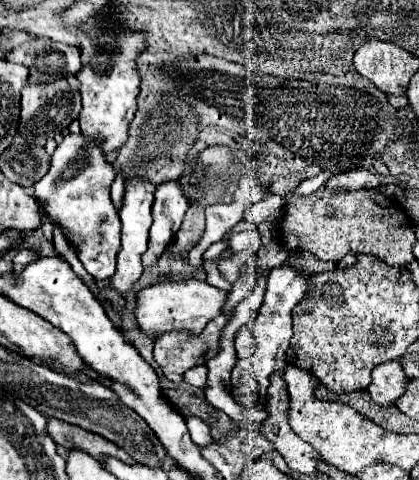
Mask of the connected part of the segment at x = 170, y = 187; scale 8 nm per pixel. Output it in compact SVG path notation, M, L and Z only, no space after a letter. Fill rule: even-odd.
M179 179L163 181L161 185L157 185L155 201L151 209L153 225L149 235L149 249L143 255L143 267L151 267L159 261L165 247L175 239L189 205L191 203L183 195Z

